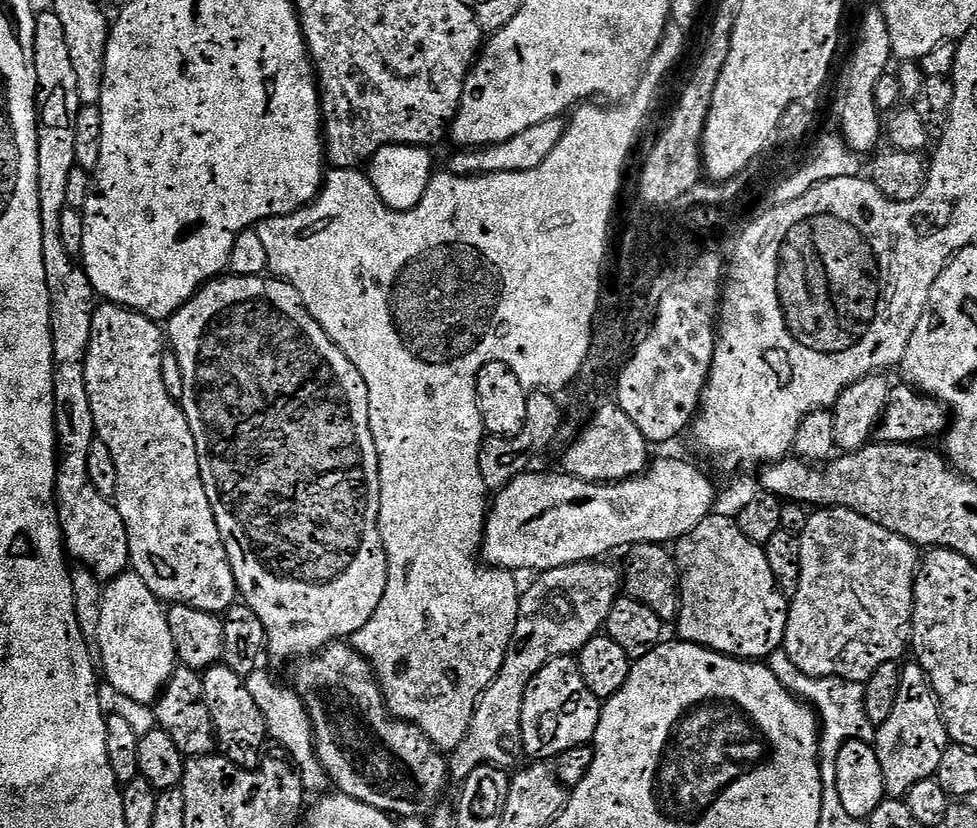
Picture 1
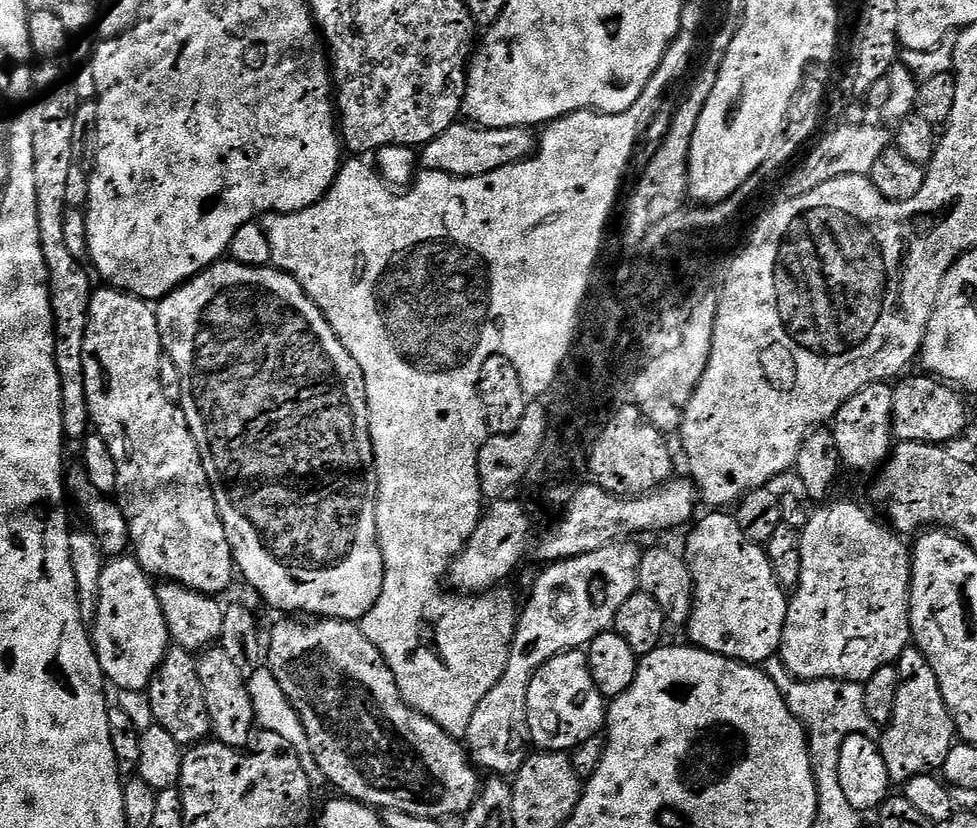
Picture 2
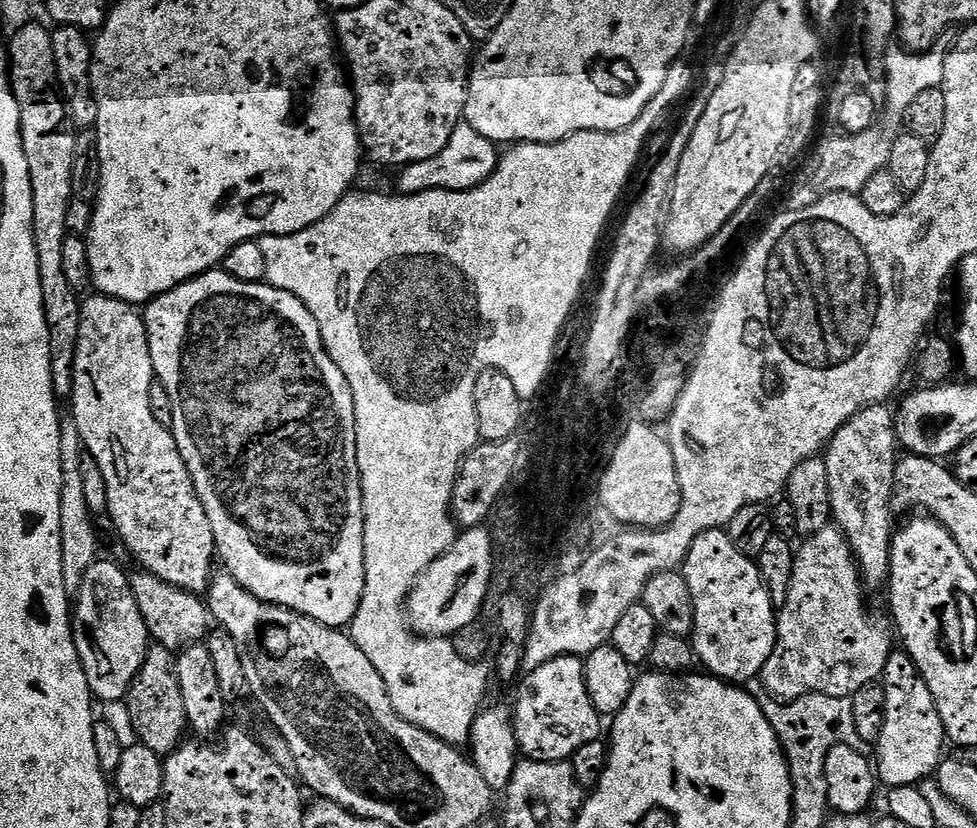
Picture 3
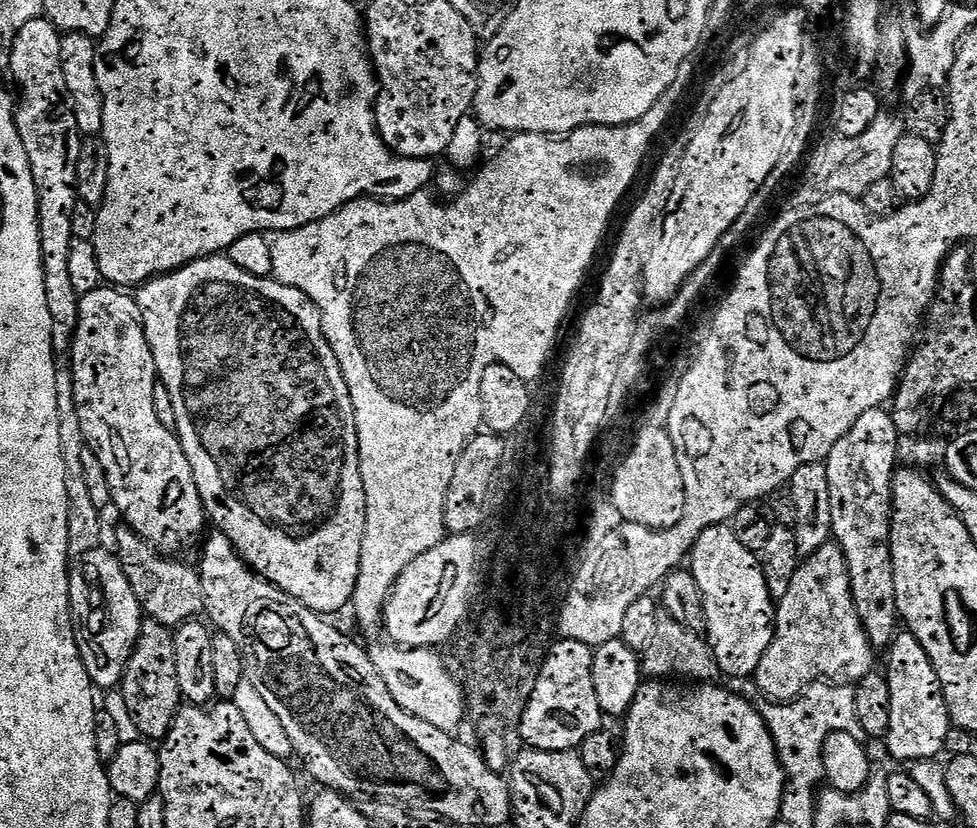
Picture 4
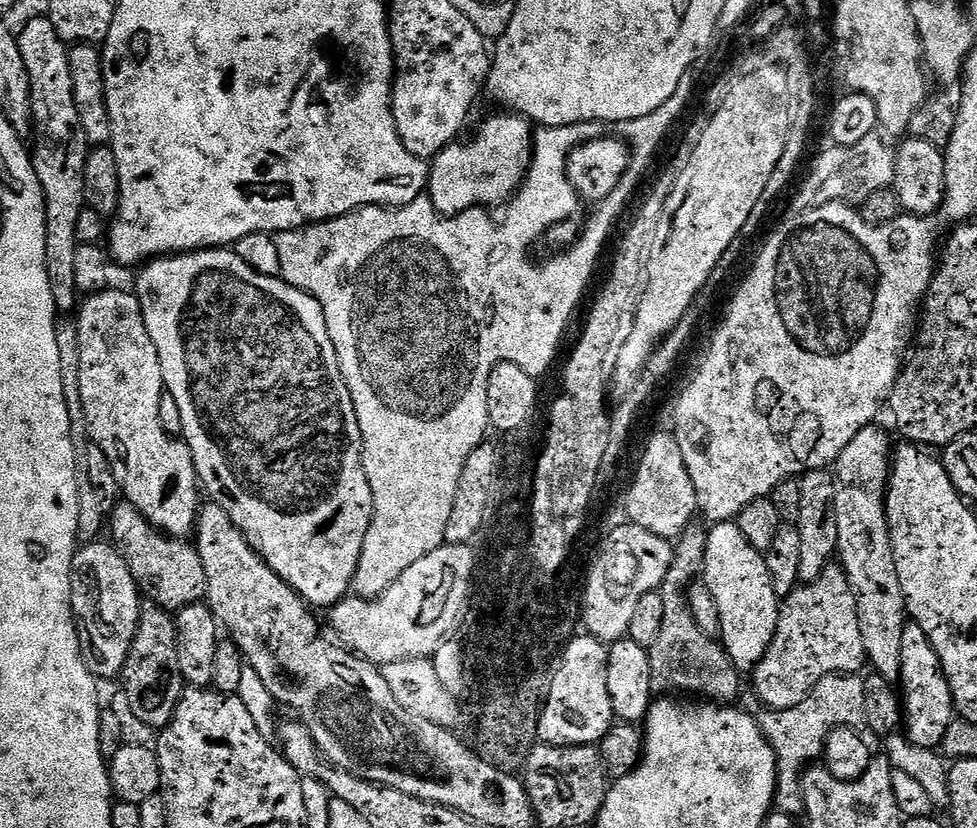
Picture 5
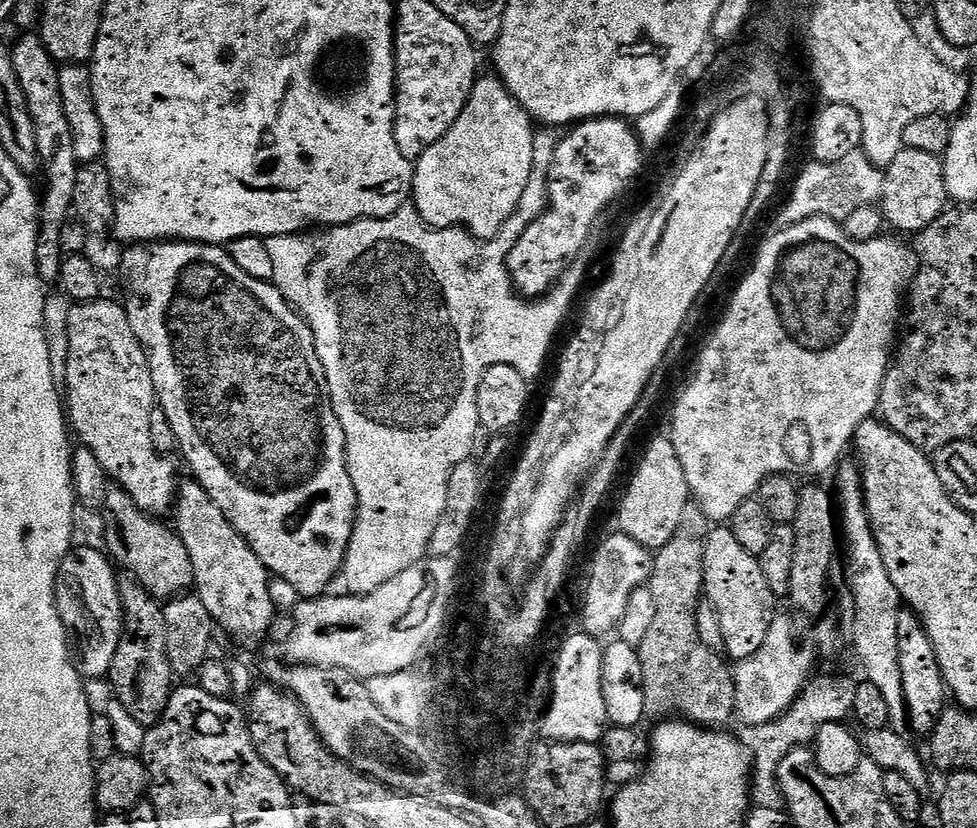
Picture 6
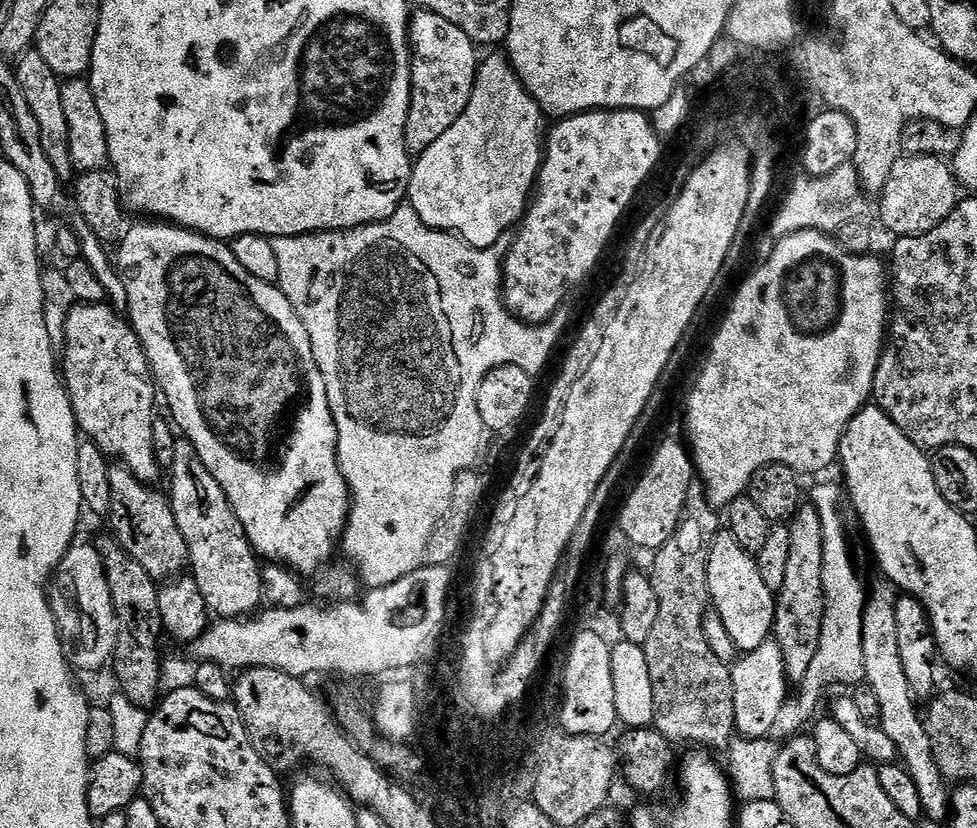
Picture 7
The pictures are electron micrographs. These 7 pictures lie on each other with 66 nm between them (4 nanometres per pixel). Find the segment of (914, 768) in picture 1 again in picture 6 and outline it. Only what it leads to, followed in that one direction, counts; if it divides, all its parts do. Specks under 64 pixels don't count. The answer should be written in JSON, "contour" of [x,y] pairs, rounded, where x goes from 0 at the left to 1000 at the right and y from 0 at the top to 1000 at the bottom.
{"contour":[[[925,737],[919,746],[919,771],[919,802],[922,806],[929,873],[934,885],[938,883],[940,888],[950,891],[957,883],[958,873],[971,849],[972,837],[967,827],[964,809],[960,804],[956,780],[948,761],[942,757],[942,749],[937,739]]]}

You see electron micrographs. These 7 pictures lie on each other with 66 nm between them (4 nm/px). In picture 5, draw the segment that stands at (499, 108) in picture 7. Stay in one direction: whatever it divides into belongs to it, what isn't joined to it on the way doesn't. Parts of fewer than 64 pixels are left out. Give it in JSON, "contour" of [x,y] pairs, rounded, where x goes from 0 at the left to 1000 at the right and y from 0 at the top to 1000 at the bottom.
{"contour":[[[512,138],[516,140],[504,140],[487,159],[484,169],[476,174],[464,171],[458,179],[453,179],[447,188],[440,194],[438,221],[436,223],[437,240],[441,242],[443,252],[451,262],[466,263],[479,256],[482,251],[494,251],[508,254],[520,245],[528,236],[528,228],[536,219],[538,194],[542,188],[542,164],[540,169],[541,146],[527,138]]]}

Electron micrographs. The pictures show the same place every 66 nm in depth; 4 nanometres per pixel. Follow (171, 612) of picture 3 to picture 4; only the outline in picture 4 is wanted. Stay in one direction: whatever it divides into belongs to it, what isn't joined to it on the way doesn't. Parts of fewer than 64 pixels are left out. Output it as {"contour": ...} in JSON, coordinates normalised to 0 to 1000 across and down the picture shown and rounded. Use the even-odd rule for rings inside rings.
{"contour":[[[123,635],[119,643],[117,669],[123,675],[125,688],[133,703],[133,713],[137,713],[144,738],[150,745],[160,749],[164,755],[181,758],[209,739],[207,703],[205,692],[200,685],[194,686],[190,681],[176,678],[179,675],[169,674],[157,658],[144,652],[130,635]],[[167,674],[172,676],[167,676]]]}

